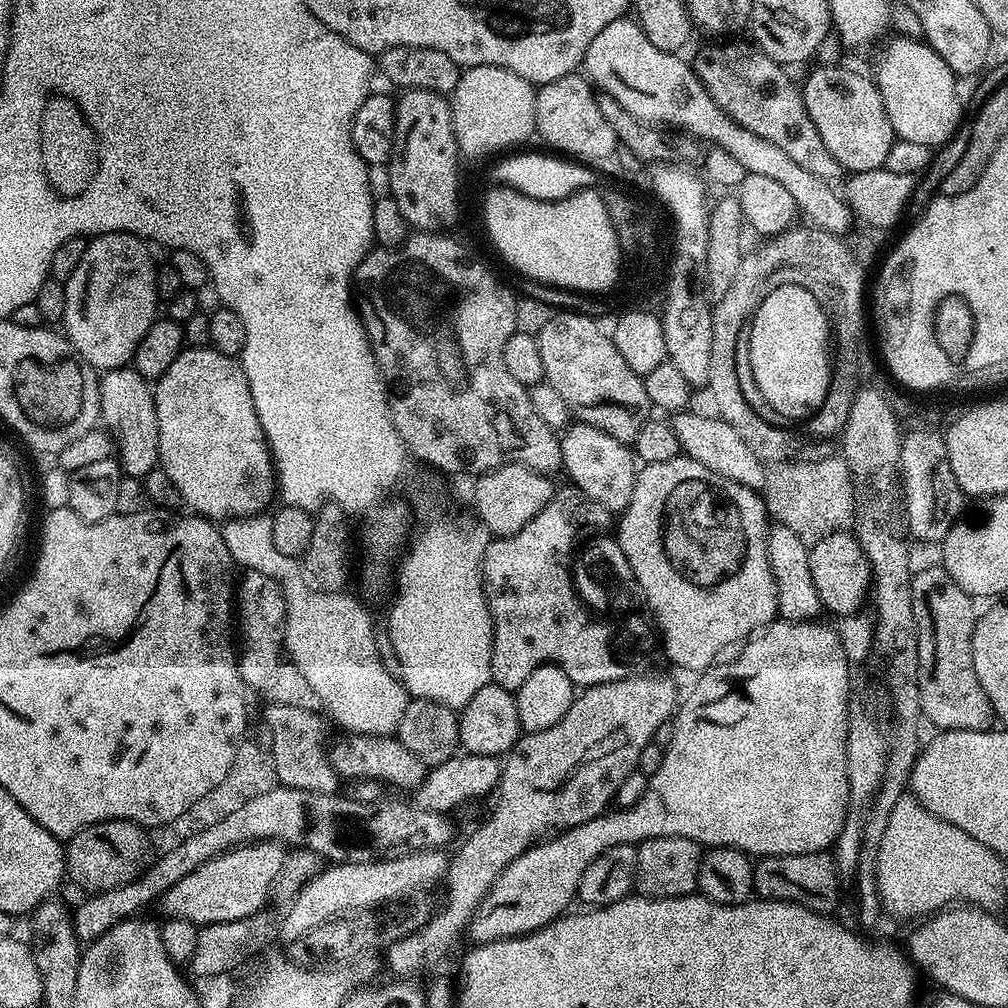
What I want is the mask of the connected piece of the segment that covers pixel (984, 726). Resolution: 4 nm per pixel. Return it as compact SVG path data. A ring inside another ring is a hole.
M942 566L936 568L924 568L915 573L912 577L913 590L913 622L915 624L916 636L916 652L917 652L917 686L920 690L920 710L923 719L929 720L932 724L937 724L937 729L947 730L950 732L986 732L993 727L994 713L992 711L992 703L990 698L986 698L986 690L982 690L982 682L978 682L978 674L974 674L974 662L972 661L972 631L976 628L978 619L978 608L975 608L973 597L966 594L966 590L962 590L962 586L958 586L958 582L954 582L954 578L950 578L950 574Z

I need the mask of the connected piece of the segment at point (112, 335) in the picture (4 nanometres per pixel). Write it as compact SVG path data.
M106 230L101 236L88 240L88 249L82 254L82 262L74 266L74 274L63 281L64 319L62 332L72 344L77 356L89 369L123 368L132 359L138 342L146 338L146 330L158 319L156 304L157 265L152 265L152 256L148 253L149 245L139 236L132 236L127 230Z

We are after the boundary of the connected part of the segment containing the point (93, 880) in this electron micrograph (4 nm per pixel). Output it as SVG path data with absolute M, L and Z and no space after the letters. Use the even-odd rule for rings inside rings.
M104 820L98 821L97 824L87 825L81 832L75 832L72 837L67 841L66 844L66 876L70 881L73 880L80 888L85 888L85 893L95 894L98 892L105 892L106 890L114 890L118 886L123 884L128 884L131 880L136 880L139 878L140 873L144 871L145 868L149 867L150 855L148 856L148 836L149 834L143 827L138 824L132 823L129 820Z

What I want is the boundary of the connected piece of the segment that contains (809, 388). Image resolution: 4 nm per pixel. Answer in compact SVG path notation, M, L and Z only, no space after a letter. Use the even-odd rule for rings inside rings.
M803 284L780 286L769 291L763 297L753 320L756 321L756 331L748 336L752 343L753 359L747 367L752 370L752 380L758 391L764 395L764 400L780 416L789 416L796 420L807 418L822 406L828 393L830 379L830 354L828 358L828 344L830 348L830 320L820 305L820 300Z

